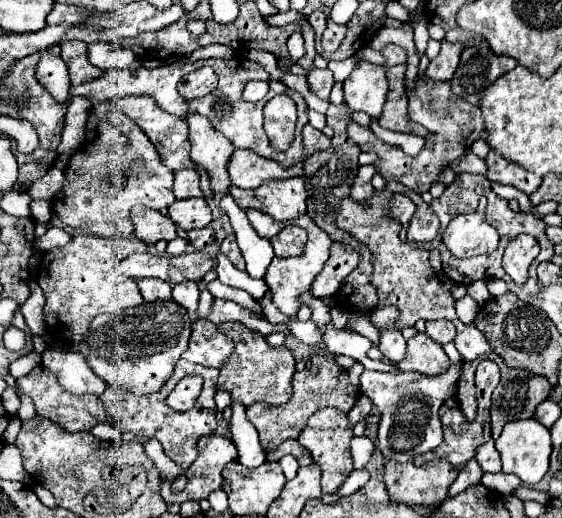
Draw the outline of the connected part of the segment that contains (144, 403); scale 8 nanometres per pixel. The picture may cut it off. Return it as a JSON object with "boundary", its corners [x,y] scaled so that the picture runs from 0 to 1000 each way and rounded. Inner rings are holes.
{"boundary":[[[319,697],[315,708],[311,708],[311,720],[308,728],[272,763],[258,763],[258,766],[244,766],[244,763],[222,763],[201,790],[198,790],[198,813],[201,820],[208,820],[212,832],[233,832],[237,840],[254,840],[254,844],[272,844],[279,847],[286,859],[290,859],[290,871],[301,886],[315,890],[326,898],[326,905],[333,905],[343,886],[351,882],[351,851],[354,844],[361,840],[375,840],[383,836],[386,828],[386,809],[383,809],[383,774],[379,774],[379,763],[383,763],[383,747],[386,747],[386,728],[390,728],[390,716],[379,712],[379,708],[365,708],[361,705],[340,705],[336,697]],[[333,724],[358,724],[365,732],[361,739],[361,755],[358,755],[358,766],[351,770],[347,786],[340,786],[336,793],[329,797],[315,797],[308,790],[301,790],[294,782],[294,770],[297,763],[308,755],[311,743],[333,728]]]}

